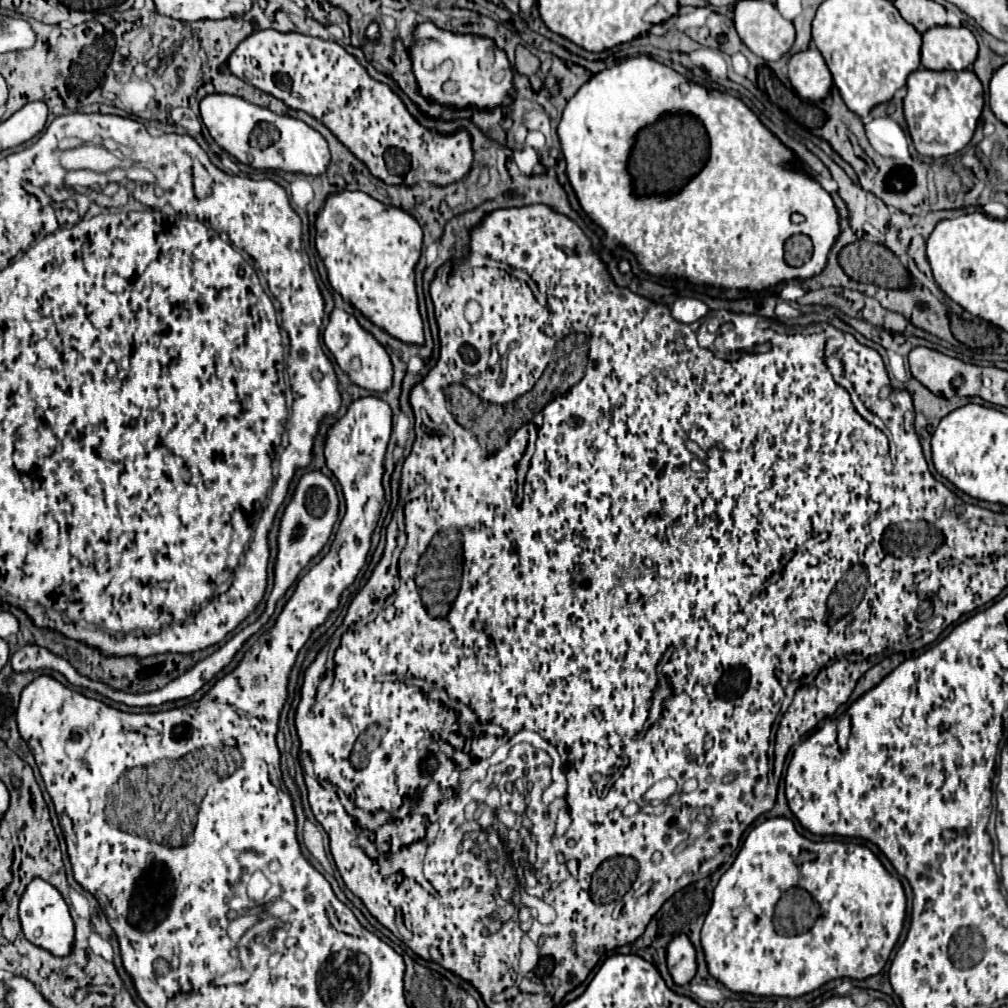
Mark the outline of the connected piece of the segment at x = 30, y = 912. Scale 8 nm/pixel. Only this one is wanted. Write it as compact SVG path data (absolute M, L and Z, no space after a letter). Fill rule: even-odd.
M38 877L30 881L26 891L22 893L18 917L20 917L20 923L22 923L22 933L30 943L34 943L34 945L50 951L52 955L58 955L58 957L68 955L72 951L74 923L72 923L72 917L68 913L68 905L64 903L58 889L52 887L48 881L38 879Z

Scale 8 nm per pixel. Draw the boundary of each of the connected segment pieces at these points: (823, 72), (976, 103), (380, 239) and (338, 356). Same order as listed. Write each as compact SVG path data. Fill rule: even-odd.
M814 45L808 51L792 55L788 63L788 79L798 97L814 103L826 99L832 89L832 75Z
M918 69L908 77L908 95L904 97L904 117L914 147L926 157L946 157L962 151L978 125L984 107L984 89L972 71L930 71Z
M342 191L328 197L322 213L316 219L316 249L322 257L328 281L334 291L342 295L346 303L358 309L366 319L370 319L376 327L384 329L388 335L402 343L424 345L422 317L418 311L416 297L416 263L422 255L422 229L418 221L406 211L384 205L362 191Z
M336 307L332 309L330 321L324 329L324 343L330 349L330 353L334 355L340 369L358 387L368 389L368 391L376 391L376 393L386 393L392 387L394 373L392 373L392 363L390 363L386 349L368 331L364 331L358 325L358 321L352 315L348 315L344 309L336 309Z

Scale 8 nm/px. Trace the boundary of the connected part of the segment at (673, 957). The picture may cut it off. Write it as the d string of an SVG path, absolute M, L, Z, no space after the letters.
M676 935L666 947L666 965L676 985L688 985L696 975L696 949L686 935Z

